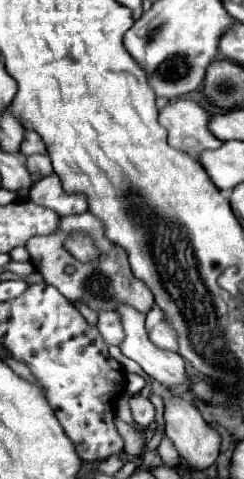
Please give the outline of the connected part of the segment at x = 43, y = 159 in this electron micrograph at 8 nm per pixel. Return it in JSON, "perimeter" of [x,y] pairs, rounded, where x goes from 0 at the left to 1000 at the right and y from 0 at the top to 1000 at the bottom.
{"perimeter":[[[139,322],[115,330],[107,338],[123,363],[139,376],[164,376],[180,367],[205,367],[221,355],[213,355],[213,342],[205,342],[205,330],[197,326],[172,326],[172,322]]]}

